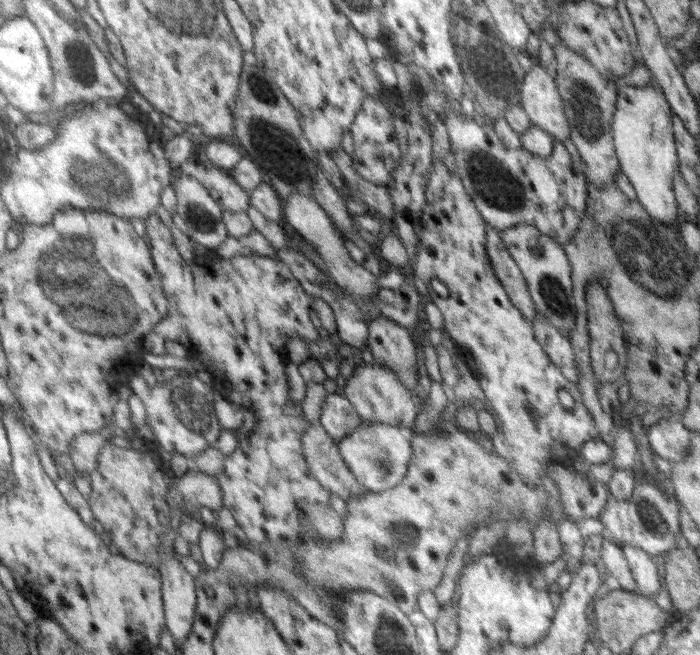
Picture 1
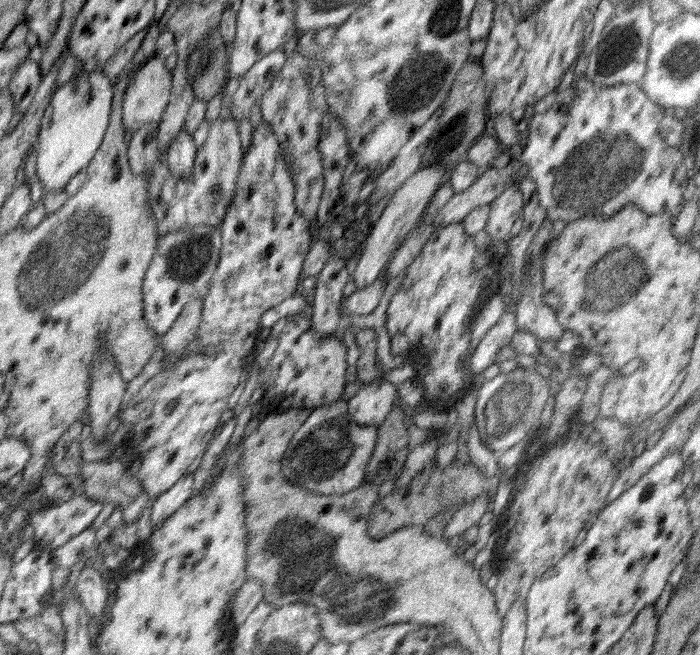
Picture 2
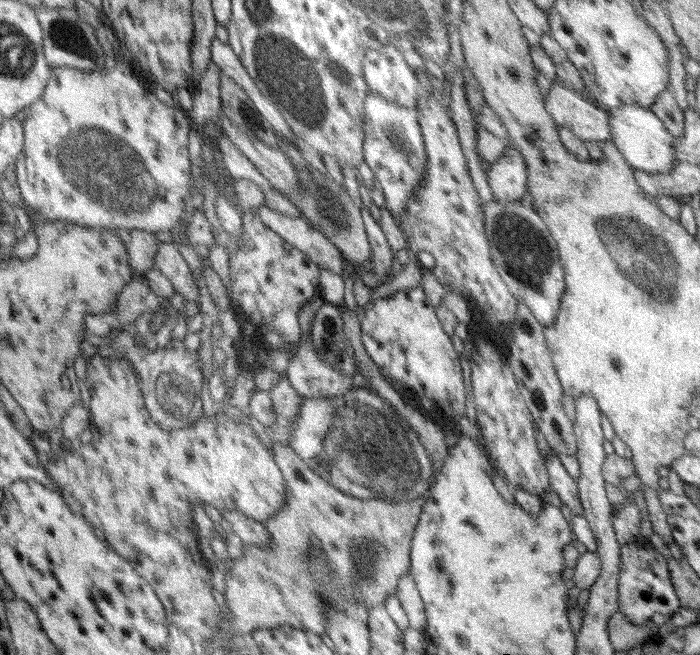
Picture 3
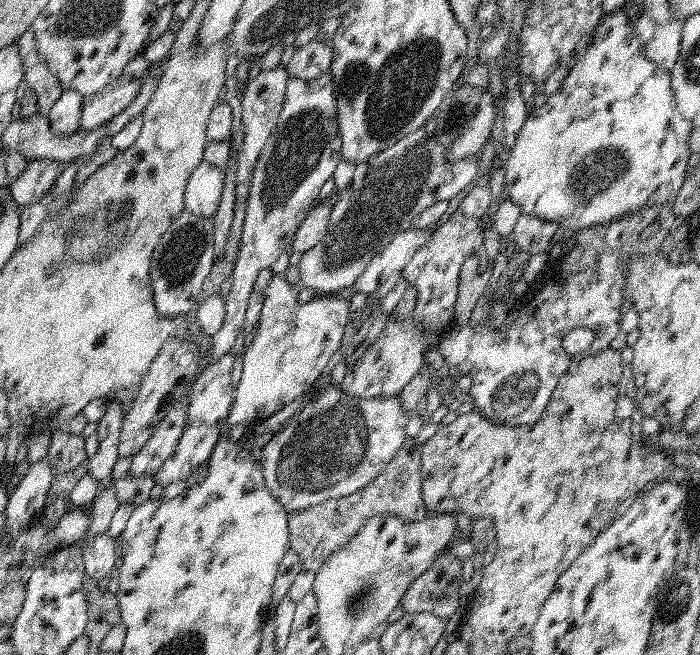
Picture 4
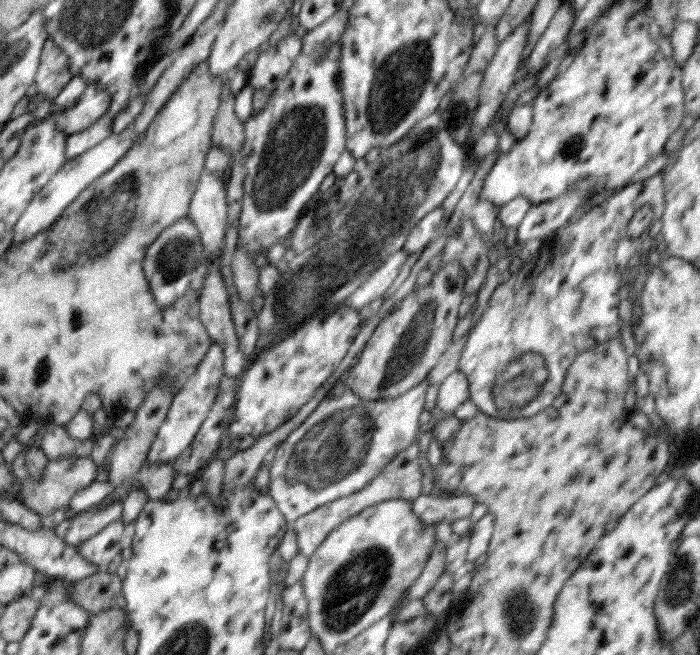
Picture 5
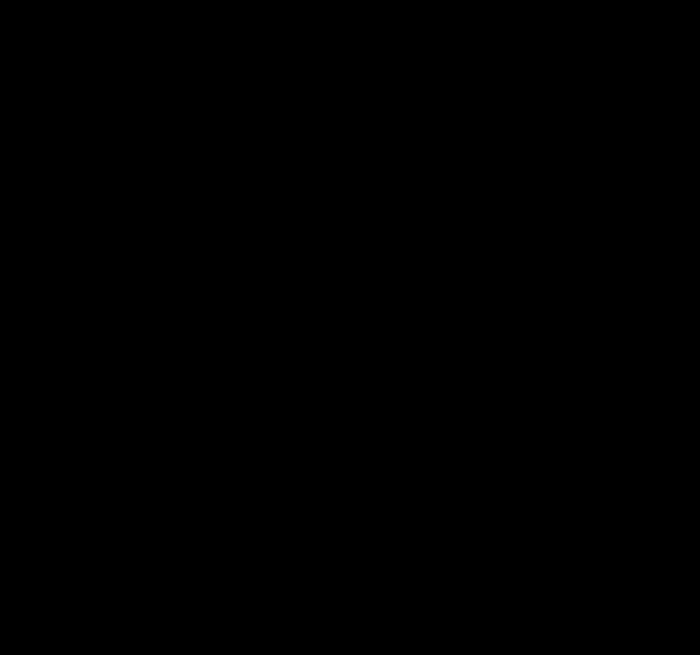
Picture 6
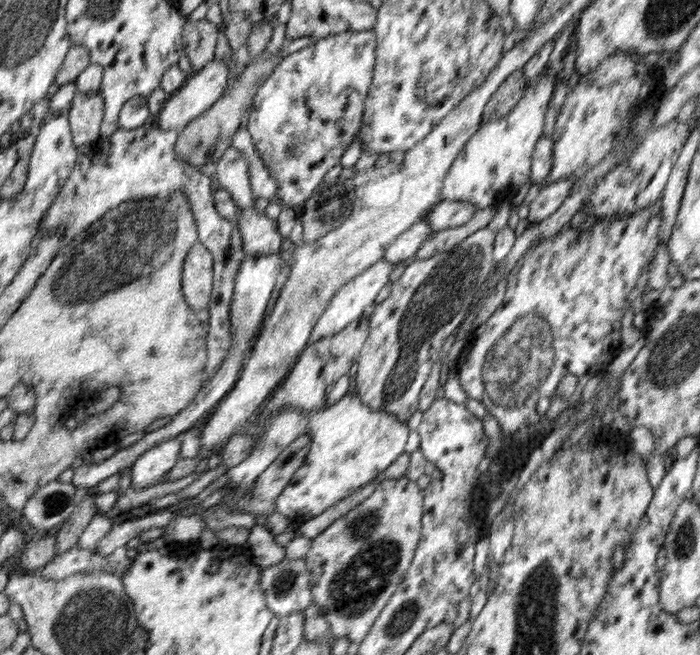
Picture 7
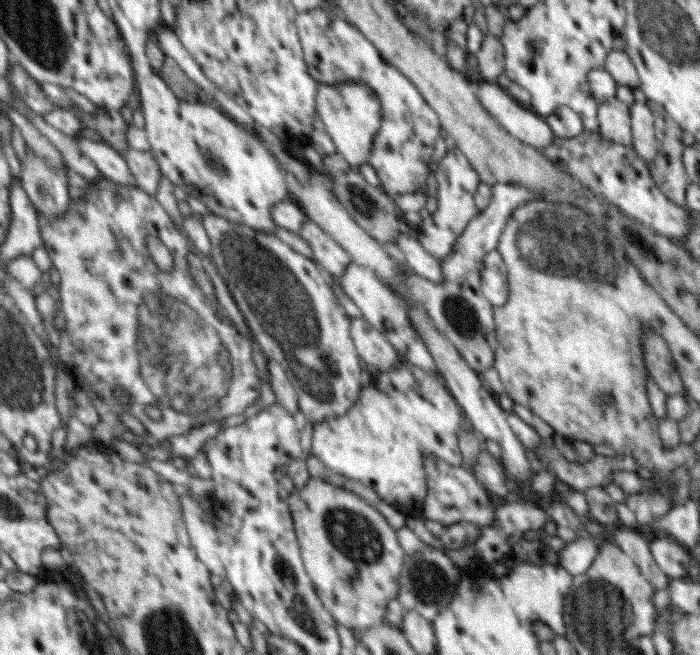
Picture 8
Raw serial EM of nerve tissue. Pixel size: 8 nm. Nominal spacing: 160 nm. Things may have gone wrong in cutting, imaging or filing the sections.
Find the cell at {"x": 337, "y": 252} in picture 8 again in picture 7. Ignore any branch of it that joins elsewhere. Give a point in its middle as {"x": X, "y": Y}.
{"x": 408, "y": 244}

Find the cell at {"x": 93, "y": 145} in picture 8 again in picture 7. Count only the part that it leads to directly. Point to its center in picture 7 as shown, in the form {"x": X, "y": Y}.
{"x": 549, "y": 201}

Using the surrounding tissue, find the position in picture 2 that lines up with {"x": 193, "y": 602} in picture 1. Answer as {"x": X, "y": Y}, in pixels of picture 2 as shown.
{"x": 499, "y": 612}

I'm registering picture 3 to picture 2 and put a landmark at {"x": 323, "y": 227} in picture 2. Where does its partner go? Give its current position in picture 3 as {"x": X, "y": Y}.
{"x": 384, "y": 208}

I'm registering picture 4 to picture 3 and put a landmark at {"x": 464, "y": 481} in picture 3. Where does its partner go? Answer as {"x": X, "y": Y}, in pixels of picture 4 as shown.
{"x": 234, "y": 477}

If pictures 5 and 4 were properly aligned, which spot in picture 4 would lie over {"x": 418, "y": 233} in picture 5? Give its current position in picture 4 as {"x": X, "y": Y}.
{"x": 413, "y": 232}

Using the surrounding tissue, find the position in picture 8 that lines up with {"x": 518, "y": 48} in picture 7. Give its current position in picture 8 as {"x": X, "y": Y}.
{"x": 171, "y": 41}

